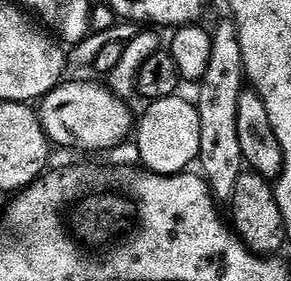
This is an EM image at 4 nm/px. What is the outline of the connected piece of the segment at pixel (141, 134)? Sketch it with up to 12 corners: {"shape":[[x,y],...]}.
{"shape":[[182,95],[151,102],[136,125],[141,166],[181,174],[199,160],[202,125]]}

